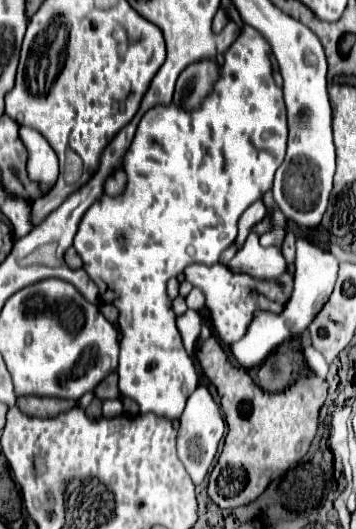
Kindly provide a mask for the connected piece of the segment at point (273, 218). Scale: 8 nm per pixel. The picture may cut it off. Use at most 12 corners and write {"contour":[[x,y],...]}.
{"contour":[[270,190],[262,196],[270,230],[260,236],[262,246],[280,248],[286,238],[286,216]]}

